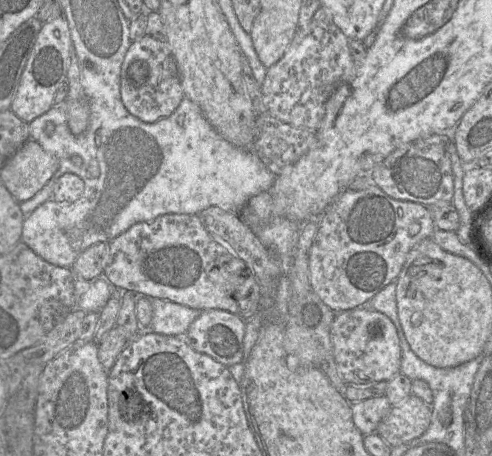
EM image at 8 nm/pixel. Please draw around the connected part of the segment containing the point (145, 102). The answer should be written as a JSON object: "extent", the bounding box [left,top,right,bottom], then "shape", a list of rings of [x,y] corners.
{"extent":[120,35,185,123],"shape":[[[144,35],[131,42],[120,73],[121,100],[127,111],[145,123],[168,118],[180,105],[185,95],[178,65],[166,42]]]}

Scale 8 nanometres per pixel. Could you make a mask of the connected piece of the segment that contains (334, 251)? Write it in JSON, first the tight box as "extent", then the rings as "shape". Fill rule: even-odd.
{"extent":[308,185,435,313],"shape":[[[376,185],[360,191],[343,191],[318,219],[308,261],[311,289],[334,313],[367,307],[374,295],[397,279],[410,250],[431,238],[435,230],[427,206],[395,200]]]}

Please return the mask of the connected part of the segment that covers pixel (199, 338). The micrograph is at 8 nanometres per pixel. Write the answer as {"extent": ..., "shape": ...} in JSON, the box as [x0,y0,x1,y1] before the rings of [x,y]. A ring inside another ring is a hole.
{"extent":[183,309,246,368],"shape":[[[219,309],[201,311],[183,336],[188,345],[227,368],[244,361],[246,321]]]}

